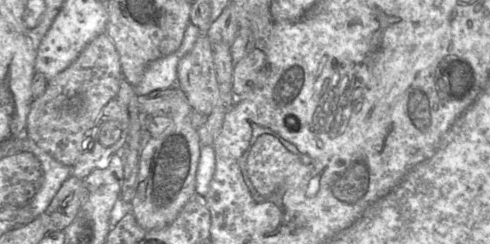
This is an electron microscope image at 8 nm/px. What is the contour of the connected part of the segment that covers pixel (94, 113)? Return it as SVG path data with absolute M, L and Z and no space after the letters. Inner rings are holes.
M106 33L98 35L86 45L69 67L48 82L46 91L34 99L27 117L25 135L57 161L73 167L85 150L87 140L91 143L102 109L117 97L122 77L120 58L114 43Z

